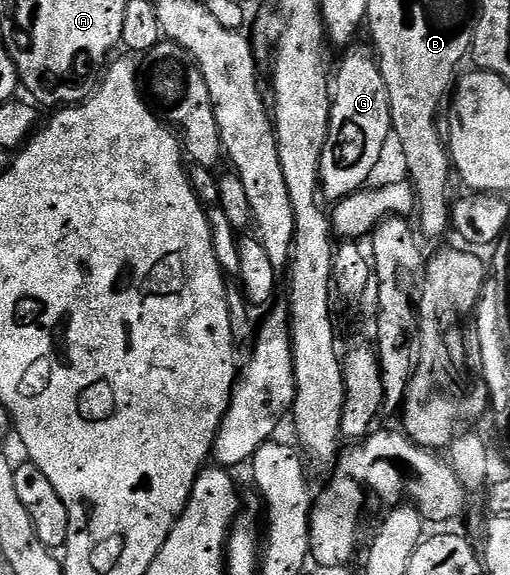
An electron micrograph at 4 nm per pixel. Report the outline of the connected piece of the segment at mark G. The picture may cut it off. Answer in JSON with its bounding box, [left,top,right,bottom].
[320,46,393,201]

